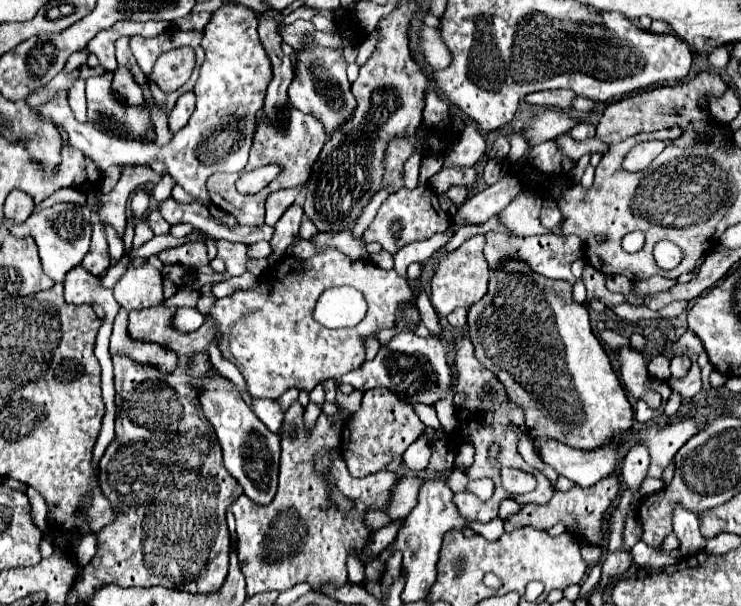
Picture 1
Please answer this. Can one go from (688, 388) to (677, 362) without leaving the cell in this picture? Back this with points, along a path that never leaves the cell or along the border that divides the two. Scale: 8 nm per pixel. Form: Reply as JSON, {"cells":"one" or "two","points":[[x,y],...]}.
{"cells":"two","points":[[671,378],[684,378],[690,372],[693,362]]}

